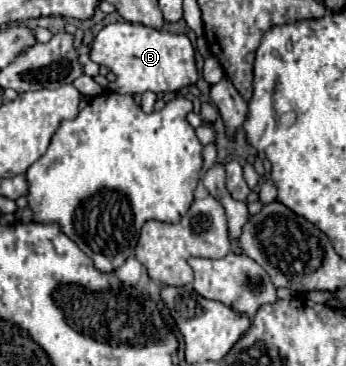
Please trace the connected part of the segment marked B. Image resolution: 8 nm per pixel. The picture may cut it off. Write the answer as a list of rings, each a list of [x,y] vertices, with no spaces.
[[[128,21],[110,23],[98,31],[88,49],[94,63],[108,67],[116,75],[116,81],[108,84],[108,89],[115,93],[172,93],[198,81],[194,47],[190,39],[180,33],[158,31]]]

